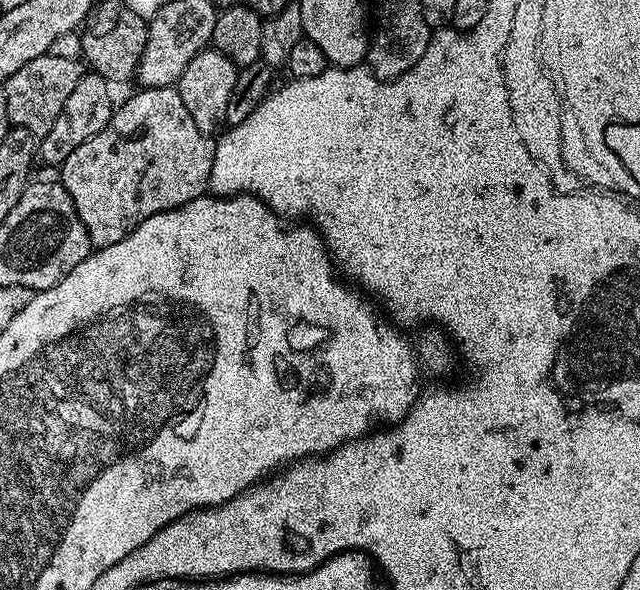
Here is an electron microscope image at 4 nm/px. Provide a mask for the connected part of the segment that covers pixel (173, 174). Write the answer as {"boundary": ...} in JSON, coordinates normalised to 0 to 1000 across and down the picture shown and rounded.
{"boundary":[[[273,147],[219,149],[189,183],[186,178],[177,188],[172,207],[166,207],[147,234],[134,234],[134,241],[92,280],[91,305],[109,329],[145,422],[164,420],[178,417],[178,410],[191,410],[191,403],[228,376],[228,369],[272,356],[320,331],[327,324],[325,303],[336,259],[333,232],[303,214],[303,200],[297,200]]]}

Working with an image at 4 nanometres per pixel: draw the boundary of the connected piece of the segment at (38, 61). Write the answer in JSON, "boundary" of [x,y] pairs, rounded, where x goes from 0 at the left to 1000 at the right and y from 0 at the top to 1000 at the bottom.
{"boundary":[[[78,92],[53,98],[53,105],[41,105],[28,125],[22,125],[3,144],[9,159],[9,186],[13,202],[23,215],[47,220],[52,231],[61,234],[69,229],[81,203],[91,200],[97,180],[103,180],[103,166],[116,146],[134,127],[134,115],[125,102],[109,98],[84,98]]]}

